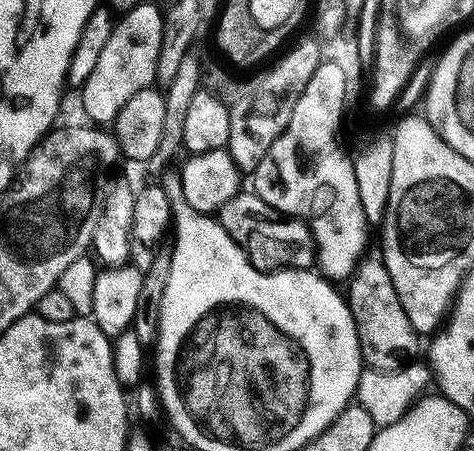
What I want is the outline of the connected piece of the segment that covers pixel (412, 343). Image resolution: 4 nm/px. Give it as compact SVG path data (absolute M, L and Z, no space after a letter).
M365 256L352 272L347 285L346 300L358 331L361 362L369 369L381 369L384 373L391 373L393 369L409 364L420 349L422 337L410 319L406 319L406 311L402 311L398 291L394 291L394 283L383 260L379 256Z

